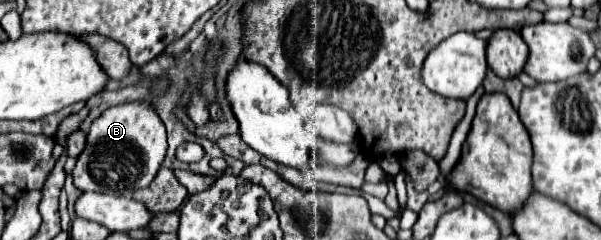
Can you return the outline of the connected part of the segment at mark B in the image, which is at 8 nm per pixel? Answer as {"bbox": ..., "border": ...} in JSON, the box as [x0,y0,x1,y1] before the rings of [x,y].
{"bbox":[72,101,166,197],"border":[[[130,101],[106,109],[86,135],[86,147],[72,171],[78,191],[98,191],[130,197],[136,189],[152,183],[166,157],[166,131],[150,101]]]}

